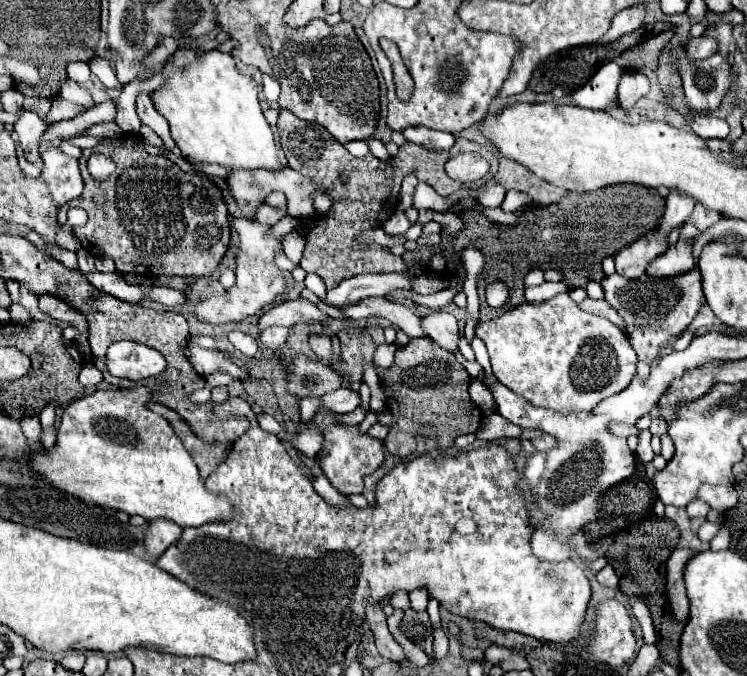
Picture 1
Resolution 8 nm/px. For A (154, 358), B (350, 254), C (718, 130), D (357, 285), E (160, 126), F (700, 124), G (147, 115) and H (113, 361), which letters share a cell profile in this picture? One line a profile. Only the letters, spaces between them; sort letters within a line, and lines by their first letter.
A H
B
C F
D
E G

